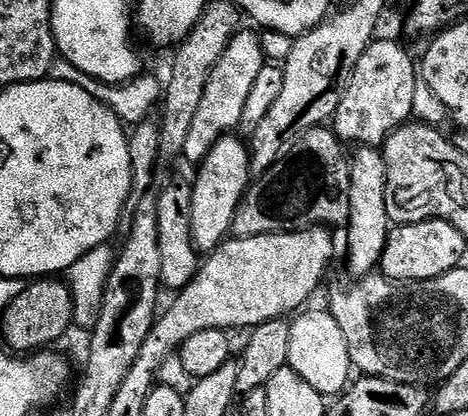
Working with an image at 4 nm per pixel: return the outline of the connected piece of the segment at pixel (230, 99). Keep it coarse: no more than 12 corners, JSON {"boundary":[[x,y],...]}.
{"boundary":[[240,30],[212,70],[182,156],[201,164],[241,125],[268,62]]}

